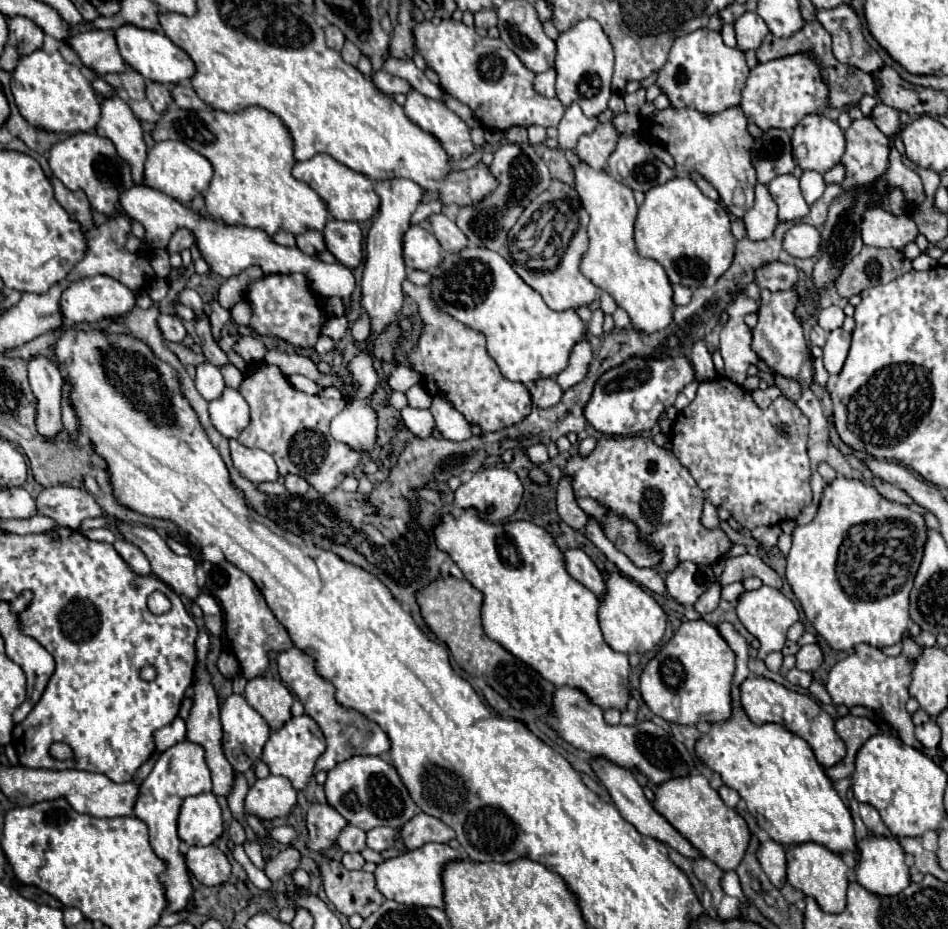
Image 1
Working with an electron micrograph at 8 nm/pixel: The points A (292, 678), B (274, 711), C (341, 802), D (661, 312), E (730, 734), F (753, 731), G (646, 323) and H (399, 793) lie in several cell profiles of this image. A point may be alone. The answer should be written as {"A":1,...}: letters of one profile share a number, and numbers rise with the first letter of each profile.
{"A":1,"B":2,"C":3,"D":4,"E":5,"F":5,"G":4,"H":3}

